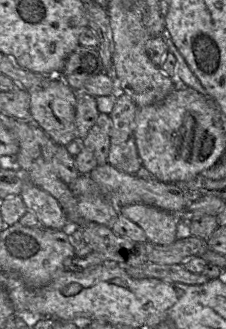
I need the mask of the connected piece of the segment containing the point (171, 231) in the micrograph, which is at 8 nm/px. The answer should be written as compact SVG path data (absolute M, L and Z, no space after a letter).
M134 203L118 209L143 229L149 242L169 245L177 239L177 215L143 203Z

